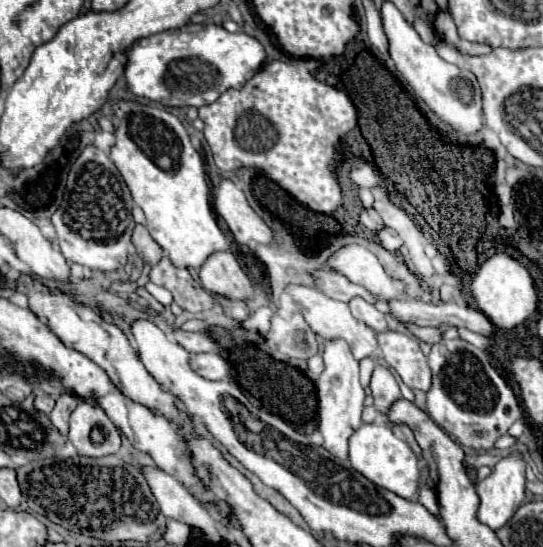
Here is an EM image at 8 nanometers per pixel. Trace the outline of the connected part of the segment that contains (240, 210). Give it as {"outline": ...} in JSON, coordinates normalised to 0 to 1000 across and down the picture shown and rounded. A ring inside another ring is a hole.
{"outline":[[[413,329],[394,351],[394,384],[416,402],[420,417],[427,420],[438,446],[468,442],[497,442],[497,417],[475,402],[475,391],[453,373],[449,351],[427,333]]]}

